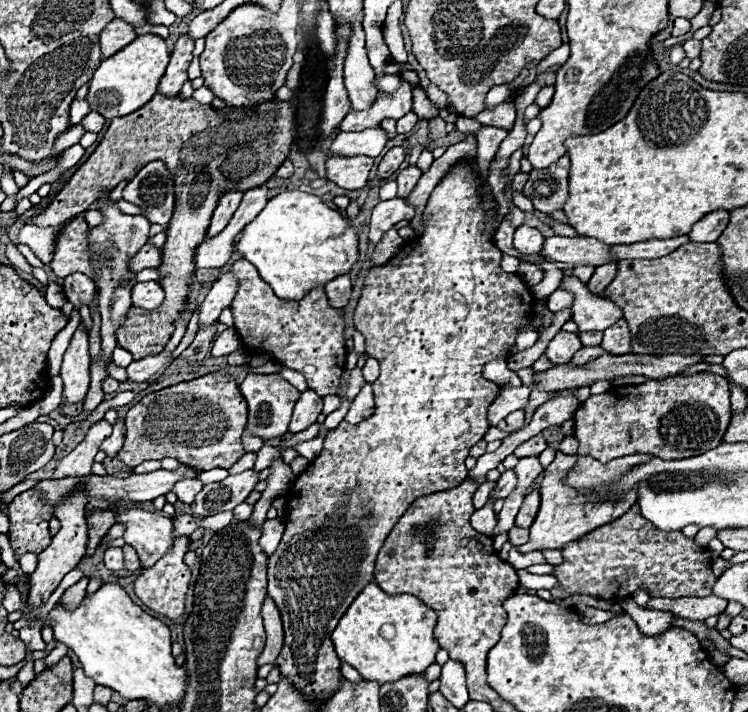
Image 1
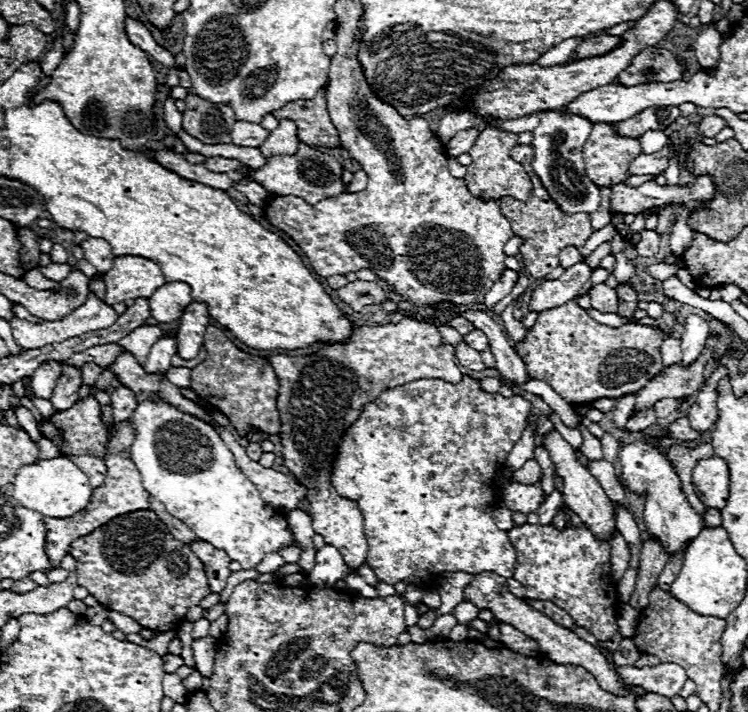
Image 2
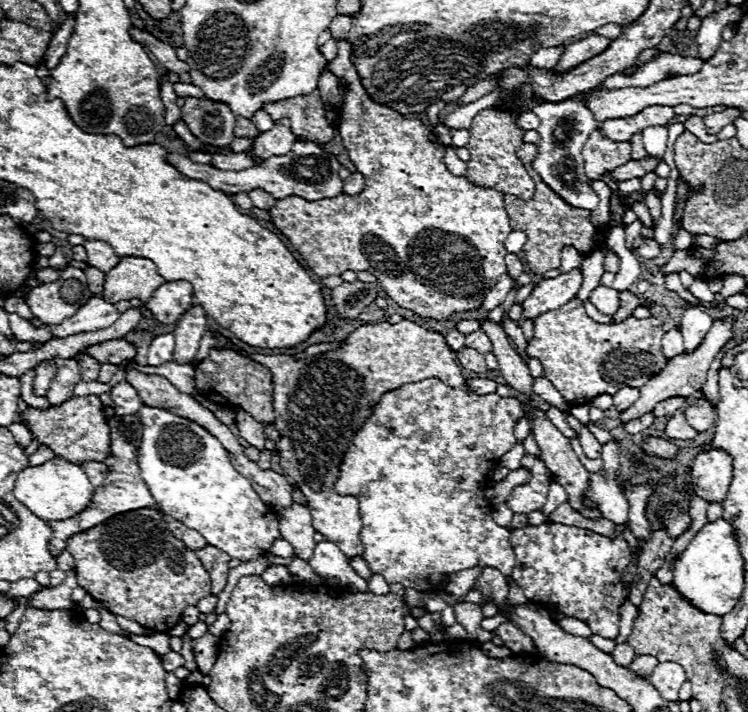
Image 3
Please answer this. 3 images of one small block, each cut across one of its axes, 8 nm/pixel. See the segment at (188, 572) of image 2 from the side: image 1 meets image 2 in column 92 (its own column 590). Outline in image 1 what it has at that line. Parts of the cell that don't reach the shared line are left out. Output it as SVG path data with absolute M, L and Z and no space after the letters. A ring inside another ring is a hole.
M636 504L620 518L610 524L604 524L588 536L580 540L572 540L572 544L564 544L562 548L564 562L554 566L552 576L558 580L558 586L552 588L554 598L572 598L572 596L596 596L604 600L624 600L630 598L636 590L648 590L650 598L682 598L682 596L708 596L712 594L712 584L716 576L712 574L712 558L708 546L696 544L694 538L686 538L682 532L660 532L654 524L648 524L640 516L640 508Z

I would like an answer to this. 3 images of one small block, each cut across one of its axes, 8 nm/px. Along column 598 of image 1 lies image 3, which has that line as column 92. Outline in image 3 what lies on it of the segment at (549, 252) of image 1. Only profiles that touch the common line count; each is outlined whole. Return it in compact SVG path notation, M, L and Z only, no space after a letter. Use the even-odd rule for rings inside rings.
M88 240L84 242L84 248L86 248L86 254L88 254L88 264L90 266L96 266L98 270L102 272L108 272L112 270L118 262L120 262L120 256L112 250L110 244L106 242L100 242L100 240Z

